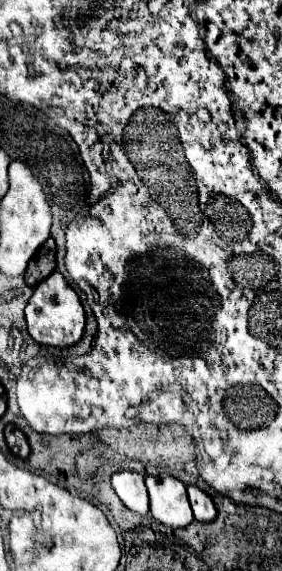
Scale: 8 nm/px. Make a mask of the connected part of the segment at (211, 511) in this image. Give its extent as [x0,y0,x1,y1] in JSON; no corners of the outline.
[188,486,216,522]

